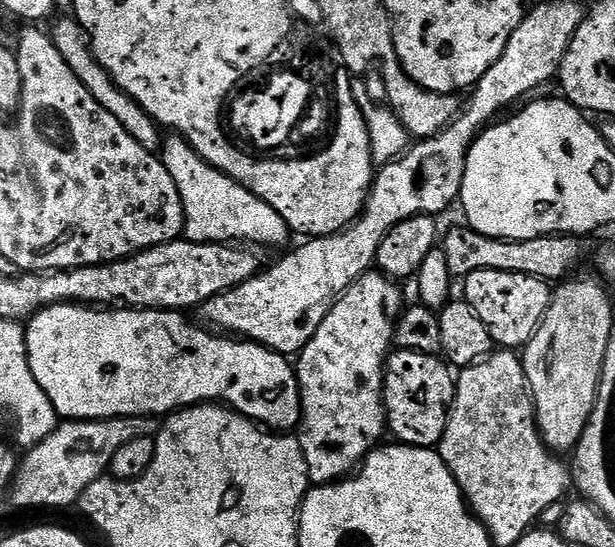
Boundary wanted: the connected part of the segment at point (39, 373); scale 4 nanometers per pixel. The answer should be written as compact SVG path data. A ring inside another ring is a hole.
M64 304L62 306L46 306L44 310L38 310L31 319L26 323L25 329L27 331L27 359L29 360L29 368L33 372L33 376L37 380L37 384L41 384L41 388L45 392L45 396L49 396L49 400L53 404L53 408L58 412L60 419L72 420L79 419L81 421L97 421L103 418L121 418L121 417L145 417L147 415L167 416L176 410L182 410L184 406L197 406L200 404L222 404L238 414L244 414L246 418L250 418L252 422L258 424L263 428L270 428L275 432L291 432L298 427L299 419L303 417L303 409L301 408L301 400L299 399L299 376L294 365L291 366L286 357L281 354L275 354L269 348L259 346L255 342L240 340L235 336L224 336L219 332L212 332L210 329L204 328L202 325L193 323L187 319L186 313L178 310L129 310L126 308L92 308L90 306L80 306L78 304Z

